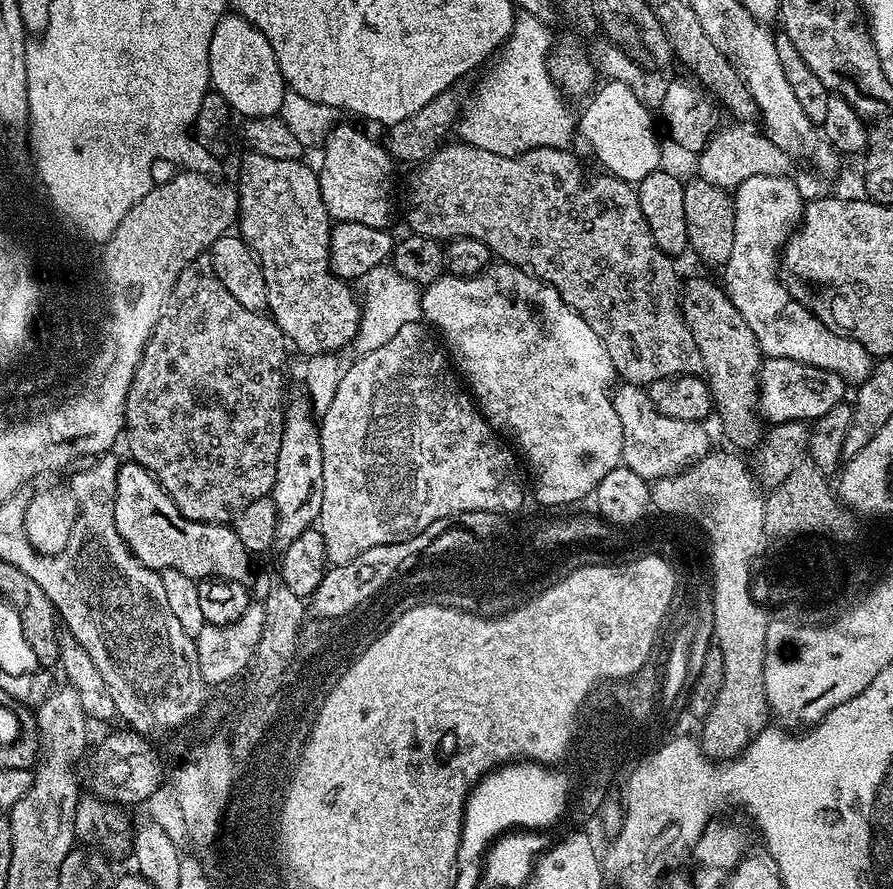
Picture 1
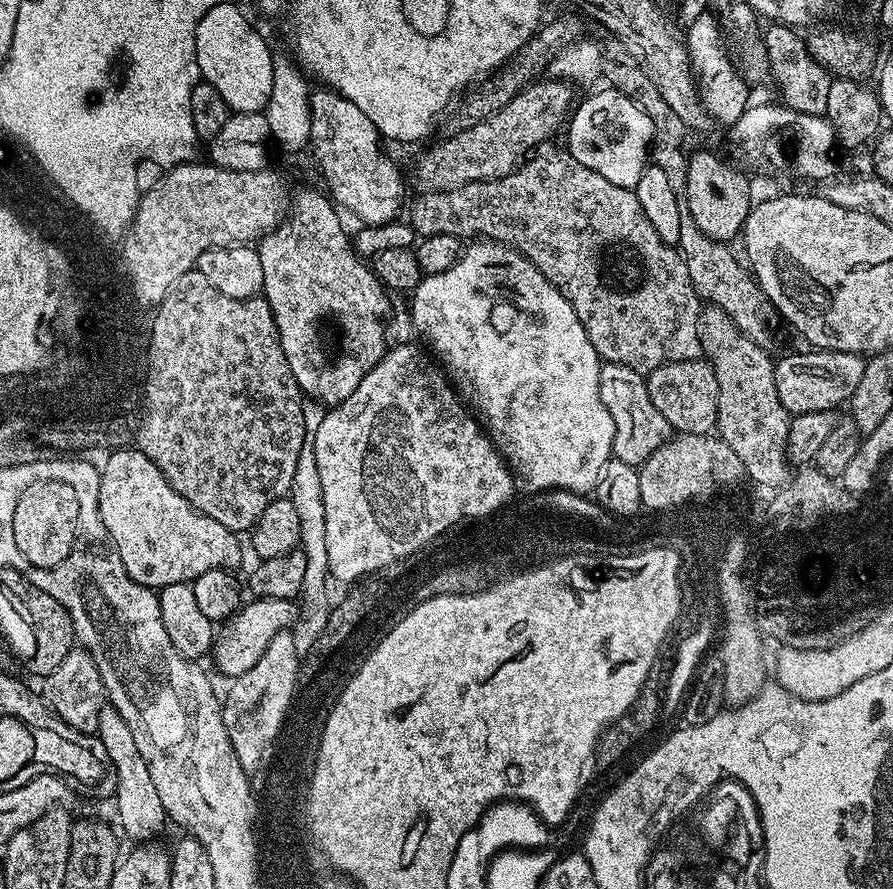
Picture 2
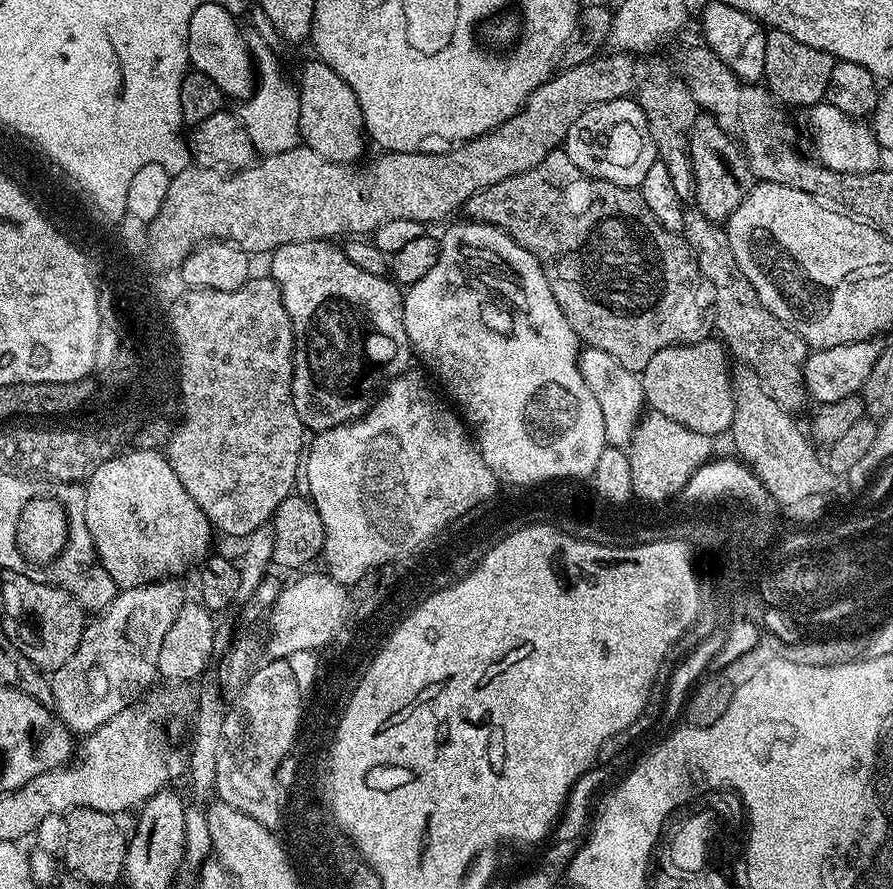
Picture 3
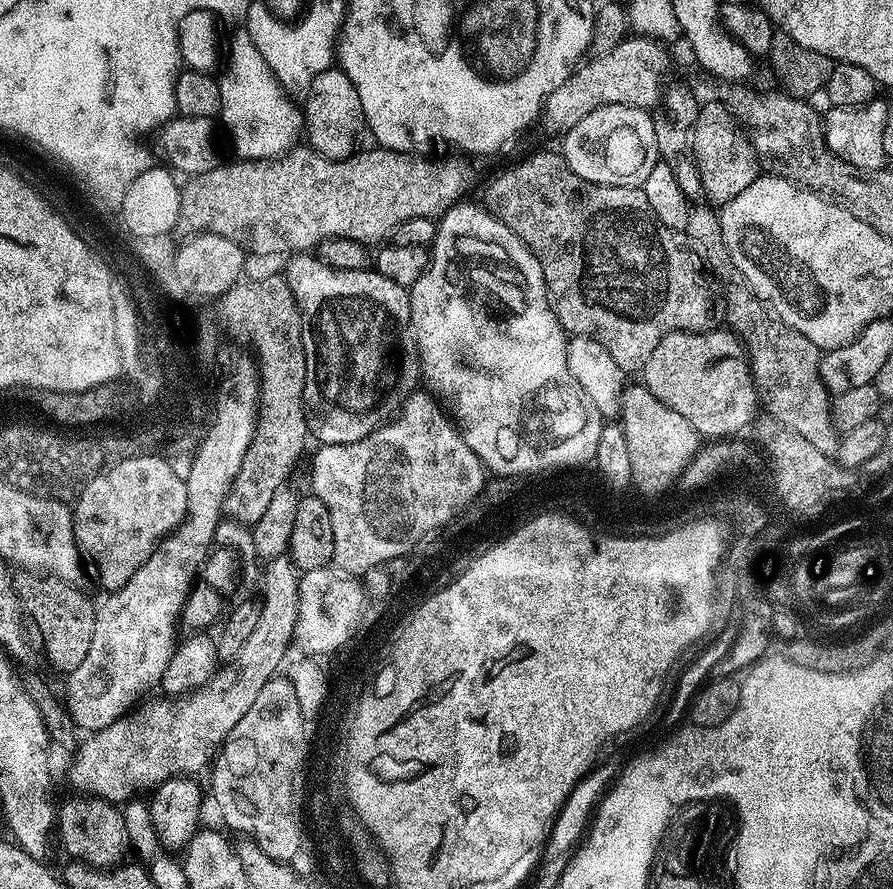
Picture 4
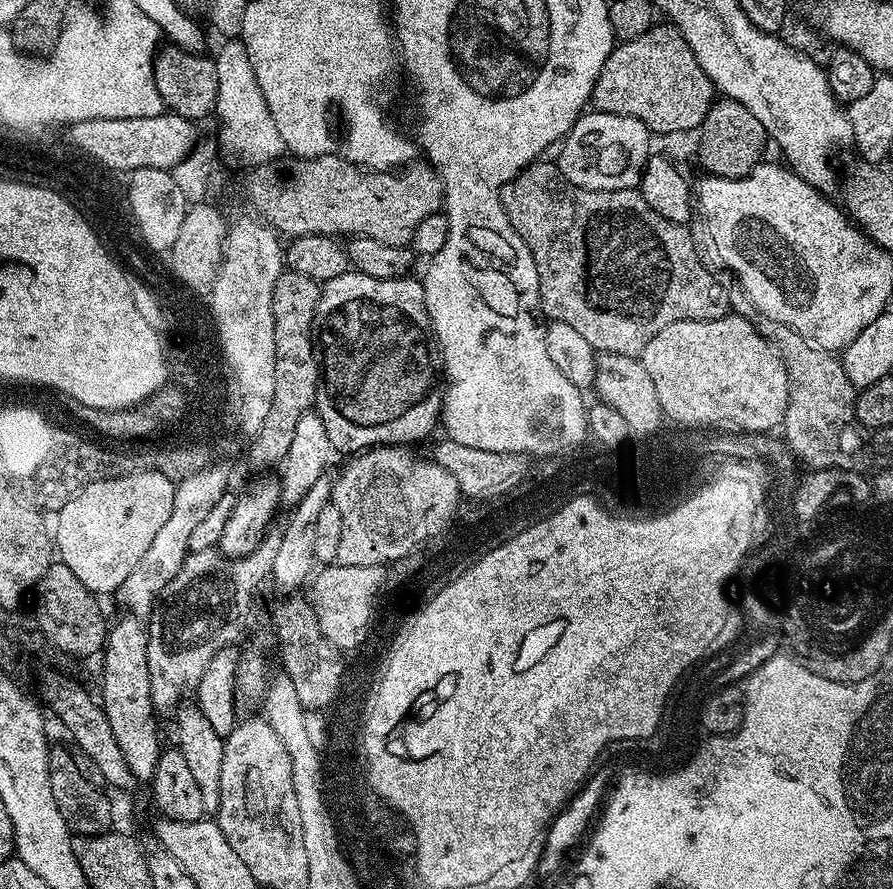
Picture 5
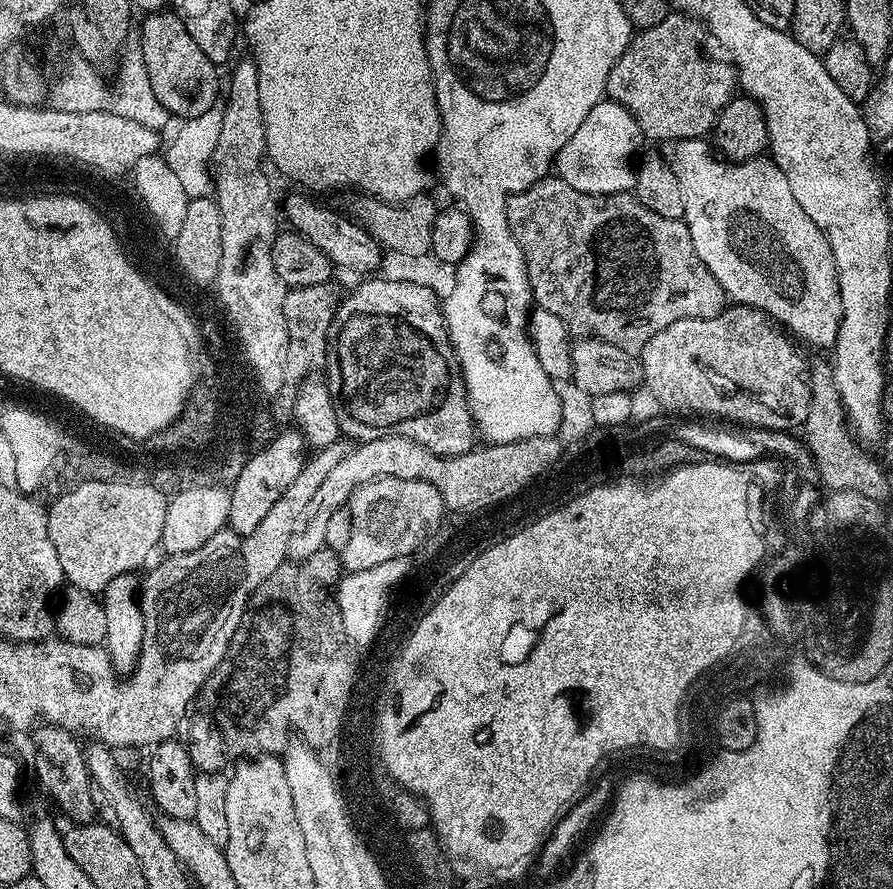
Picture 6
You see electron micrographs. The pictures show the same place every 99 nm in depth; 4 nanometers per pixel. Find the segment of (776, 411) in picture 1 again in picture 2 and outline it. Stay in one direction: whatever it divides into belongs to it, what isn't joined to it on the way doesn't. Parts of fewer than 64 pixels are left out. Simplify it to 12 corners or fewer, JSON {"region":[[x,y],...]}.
{"region":[[804,351],[775,361],[789,414],[847,405],[858,352]]}

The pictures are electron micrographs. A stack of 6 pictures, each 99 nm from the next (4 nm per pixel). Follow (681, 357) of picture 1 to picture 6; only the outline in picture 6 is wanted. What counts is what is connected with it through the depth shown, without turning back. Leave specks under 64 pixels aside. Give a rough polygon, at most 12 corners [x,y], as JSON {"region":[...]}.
{"region":[[549,174],[508,200],[535,307],[639,354],[723,314],[687,224]]}

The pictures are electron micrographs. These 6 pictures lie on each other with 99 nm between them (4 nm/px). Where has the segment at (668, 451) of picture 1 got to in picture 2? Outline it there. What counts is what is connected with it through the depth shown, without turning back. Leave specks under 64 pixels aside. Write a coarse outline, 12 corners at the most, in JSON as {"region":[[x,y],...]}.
{"region":[[601,363],[600,397],[614,418],[612,454],[639,466],[670,429],[647,379]]}

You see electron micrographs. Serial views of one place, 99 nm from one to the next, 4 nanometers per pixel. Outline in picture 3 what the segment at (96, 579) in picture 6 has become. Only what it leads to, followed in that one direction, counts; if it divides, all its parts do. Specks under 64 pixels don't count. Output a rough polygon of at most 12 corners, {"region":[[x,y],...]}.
{"region":[[167,455],[87,479],[88,538],[117,589],[179,577],[212,523]]}

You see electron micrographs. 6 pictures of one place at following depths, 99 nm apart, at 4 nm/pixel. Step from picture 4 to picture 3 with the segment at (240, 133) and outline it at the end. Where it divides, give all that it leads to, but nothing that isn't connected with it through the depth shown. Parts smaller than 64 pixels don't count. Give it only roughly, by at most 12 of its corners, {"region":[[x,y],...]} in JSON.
{"region":[[246,36],[257,75],[238,115],[257,153],[301,143],[299,93],[269,41]]}

